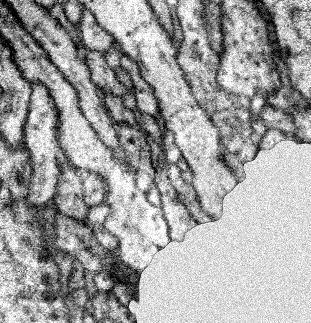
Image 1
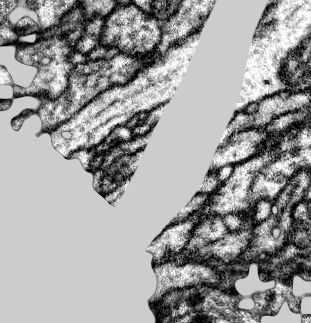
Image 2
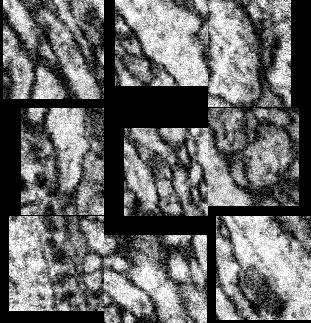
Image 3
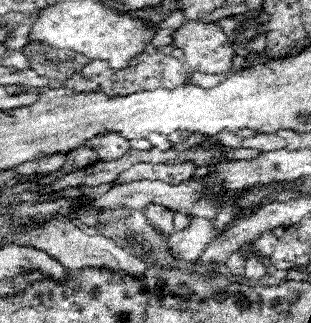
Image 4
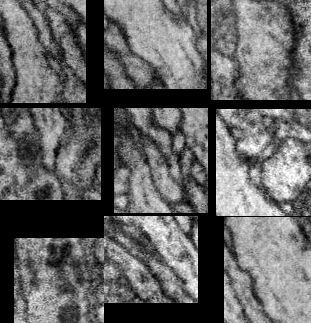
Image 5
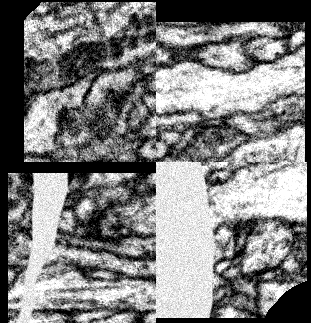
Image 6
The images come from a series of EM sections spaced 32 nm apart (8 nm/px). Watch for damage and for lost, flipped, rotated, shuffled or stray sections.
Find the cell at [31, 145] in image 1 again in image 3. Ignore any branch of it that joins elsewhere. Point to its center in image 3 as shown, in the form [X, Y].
[65, 121]

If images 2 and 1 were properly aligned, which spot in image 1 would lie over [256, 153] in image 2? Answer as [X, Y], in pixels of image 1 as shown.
[171, 235]

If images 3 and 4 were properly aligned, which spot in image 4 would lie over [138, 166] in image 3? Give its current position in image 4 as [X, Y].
[129, 192]

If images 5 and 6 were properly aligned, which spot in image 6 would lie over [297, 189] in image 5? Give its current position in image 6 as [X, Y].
[284, 246]

